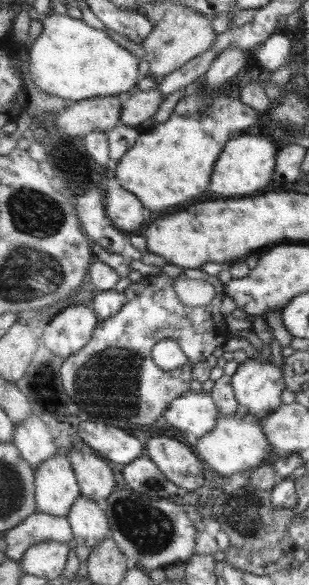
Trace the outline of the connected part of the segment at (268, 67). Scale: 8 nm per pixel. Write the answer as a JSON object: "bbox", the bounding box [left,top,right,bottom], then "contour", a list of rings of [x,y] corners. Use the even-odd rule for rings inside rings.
{"bbox":[250,33,291,73],"contour":[[[273,33],[263,43],[256,46],[250,54],[264,67],[266,73],[270,73],[291,61],[290,45],[291,43],[283,33]]]}

